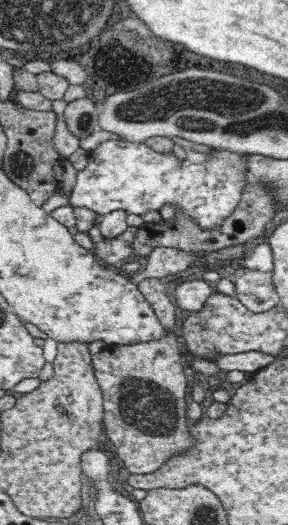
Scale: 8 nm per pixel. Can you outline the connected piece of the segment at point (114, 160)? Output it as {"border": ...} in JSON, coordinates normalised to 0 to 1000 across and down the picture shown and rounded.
{"border":[[[410,267],[365,270],[361,274],[351,274],[330,288],[306,290],[302,295],[302,316],[295,316],[288,324],[267,324],[267,345],[260,347],[247,368],[240,370],[236,385],[240,390],[257,398],[267,398],[271,394],[309,396],[313,400],[337,404],[351,411],[378,408],[378,404],[392,404],[399,400],[434,400],[444,408],[500,410],[524,400],[552,404],[552,400],[573,387],[587,387],[601,394],[622,392],[625,396],[632,396],[632,400],[639,400],[646,408],[656,408],[663,413],[670,413],[670,417],[677,417],[677,421],[684,421],[684,425],[691,425],[691,429],[698,429],[705,436],[729,436],[747,429],[757,429],[781,415],[781,411],[795,411],[795,408],[802,408],[802,404],[809,404],[809,400],[823,396],[823,389],[830,389],[830,381],[837,381],[837,360],[854,345],[851,331],[858,328],[858,318],[851,318],[851,297],[830,297],[823,291],[802,291],[788,286],[747,286],[740,293],[733,293],[736,299],[729,307],[712,314],[663,312],[663,309],[656,309],[649,303],[635,310],[628,310],[615,307],[601,293],[545,293],[545,290],[524,286],[524,282],[517,282],[517,278],[507,278],[507,274],[462,274]]]}

